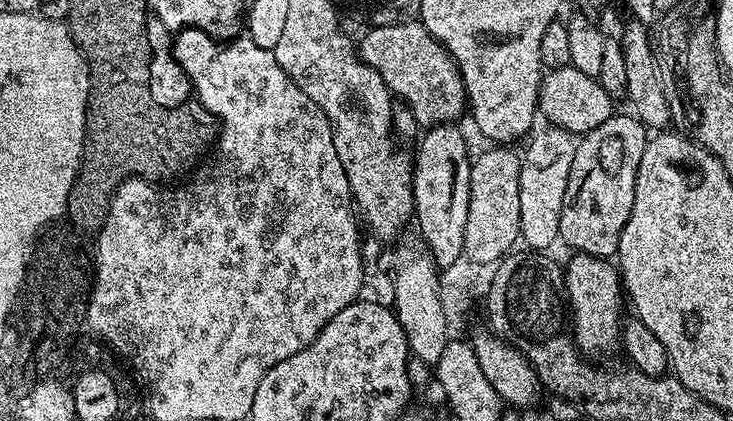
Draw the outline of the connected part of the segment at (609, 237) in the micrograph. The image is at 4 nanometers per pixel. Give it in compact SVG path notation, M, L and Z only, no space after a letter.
M613 114L602 126L579 137L574 166L566 182L566 198L562 202L560 240L573 253L615 257L626 218L634 206L634 182L642 162L644 145L650 136L635 115Z

